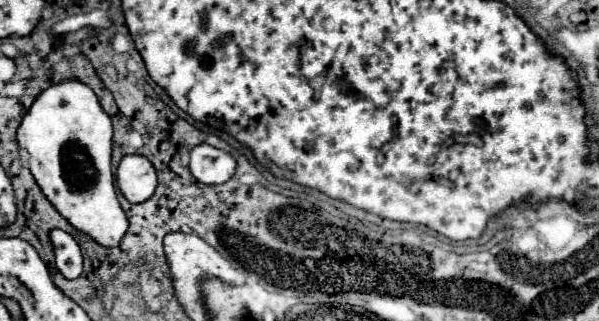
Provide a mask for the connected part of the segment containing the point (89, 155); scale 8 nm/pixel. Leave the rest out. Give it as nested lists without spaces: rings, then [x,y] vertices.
[[[75,79],[45,89],[35,99],[35,103],[31,105],[31,109],[27,111],[17,129],[17,143],[21,149],[29,153],[29,171],[33,173],[43,195],[49,199],[55,211],[61,217],[65,217],[77,231],[87,233],[103,247],[119,247],[123,235],[129,229],[127,215],[119,205],[113,185],[111,139],[113,139],[111,117],[103,111],[95,93],[85,83],[79,83]]]

